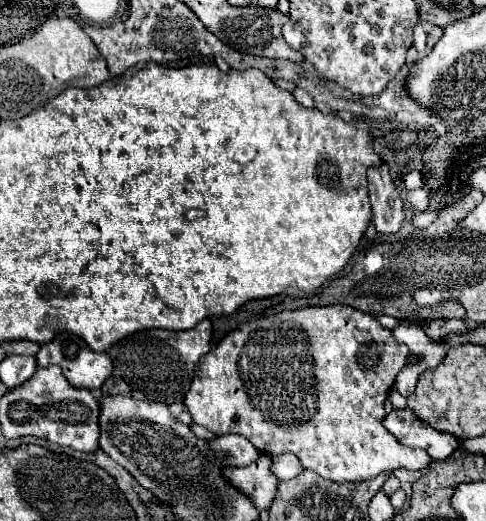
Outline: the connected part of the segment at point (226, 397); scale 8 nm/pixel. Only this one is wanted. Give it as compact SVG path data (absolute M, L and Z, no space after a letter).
M326 305L326 307L302 307L296 311L282 311L280 315L270 315L264 319L256 319L252 323L244 323L240 325L236 331L232 331L230 335L226 335L216 349L212 349L210 353L206 353L200 363L196 365L196 375L192 379L190 391L184 399L186 409L190 411L194 423L204 425L208 431L216 433L216 435L228 435L228 433L238 433L244 435L258 451L268 453L268 455L280 455L280 453L292 453L300 459L300 465L304 469L310 469L314 473L320 473L324 479L328 481L338 481L338 483L346 483L346 481L366 481L372 479L384 471L394 471L394 469L426 469L428 461L432 461L432 457L428 457L428 453L424 449L412 449L406 445L400 445L396 441L396 437L384 429L382 419L386 415L384 411L384 401L386 401L386 393L388 389L394 385L396 375L400 373L400 369L406 363L406 355L408 355L408 347L396 343L396 339L392 337L392 331L378 325L376 319L368 313L362 313L358 309L352 309L348 305Z

